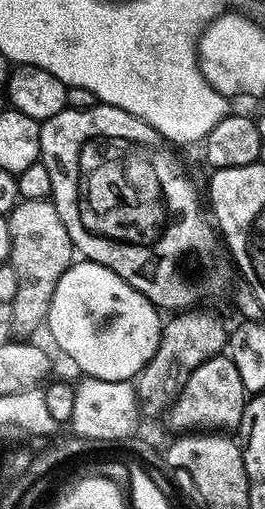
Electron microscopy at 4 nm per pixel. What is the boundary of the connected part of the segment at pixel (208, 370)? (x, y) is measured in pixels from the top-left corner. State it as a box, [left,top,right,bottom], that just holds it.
[166,356,246,432]

